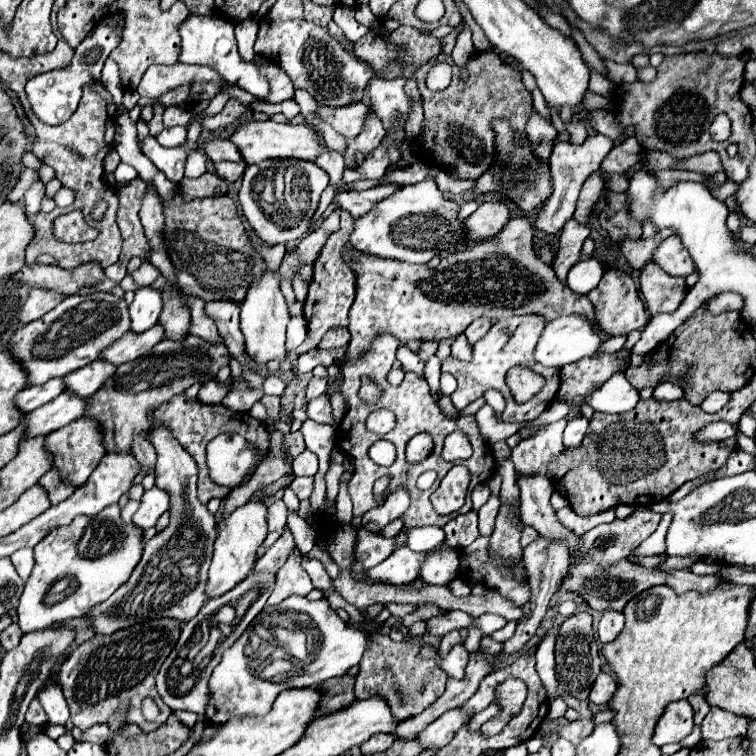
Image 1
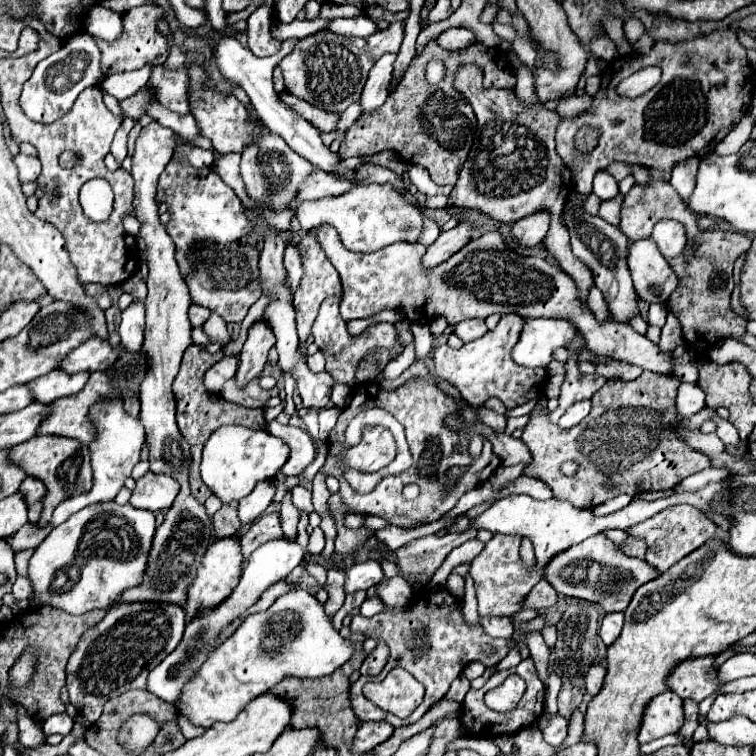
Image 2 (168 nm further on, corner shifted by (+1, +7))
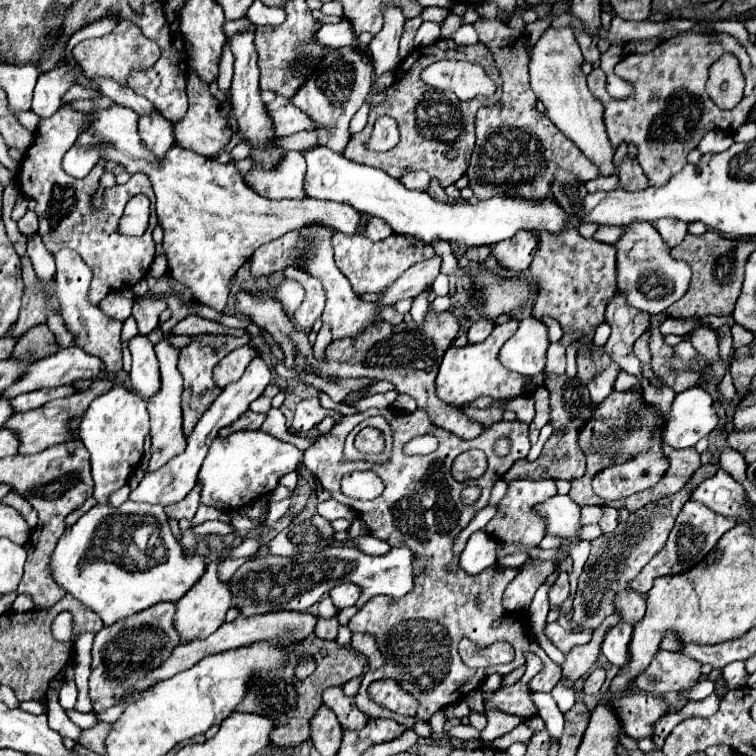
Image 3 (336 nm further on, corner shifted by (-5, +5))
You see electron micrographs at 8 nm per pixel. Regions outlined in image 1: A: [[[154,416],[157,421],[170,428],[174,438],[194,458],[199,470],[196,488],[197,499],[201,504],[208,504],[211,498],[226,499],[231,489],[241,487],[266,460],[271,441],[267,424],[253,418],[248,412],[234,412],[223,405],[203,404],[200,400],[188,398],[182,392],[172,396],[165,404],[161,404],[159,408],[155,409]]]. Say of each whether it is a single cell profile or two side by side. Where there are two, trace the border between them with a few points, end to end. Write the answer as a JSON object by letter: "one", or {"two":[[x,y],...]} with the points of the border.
{"A":{"two":[[266,453],[239,433],[216,435],[205,446],[207,475],[213,483],[230,489]]}}

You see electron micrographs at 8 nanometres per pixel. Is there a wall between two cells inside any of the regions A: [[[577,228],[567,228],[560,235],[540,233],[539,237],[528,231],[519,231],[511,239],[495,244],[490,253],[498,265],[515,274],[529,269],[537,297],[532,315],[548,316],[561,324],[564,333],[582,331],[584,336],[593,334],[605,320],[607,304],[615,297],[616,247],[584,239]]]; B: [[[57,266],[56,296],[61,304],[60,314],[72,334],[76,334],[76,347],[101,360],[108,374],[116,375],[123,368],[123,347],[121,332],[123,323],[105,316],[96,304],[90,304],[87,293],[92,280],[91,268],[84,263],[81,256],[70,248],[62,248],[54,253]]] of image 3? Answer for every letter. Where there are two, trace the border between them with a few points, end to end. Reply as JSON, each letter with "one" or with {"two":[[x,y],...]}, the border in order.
{"A":{"two":[[539,237],[537,249],[530,260],[528,268]]},"B":"one"}

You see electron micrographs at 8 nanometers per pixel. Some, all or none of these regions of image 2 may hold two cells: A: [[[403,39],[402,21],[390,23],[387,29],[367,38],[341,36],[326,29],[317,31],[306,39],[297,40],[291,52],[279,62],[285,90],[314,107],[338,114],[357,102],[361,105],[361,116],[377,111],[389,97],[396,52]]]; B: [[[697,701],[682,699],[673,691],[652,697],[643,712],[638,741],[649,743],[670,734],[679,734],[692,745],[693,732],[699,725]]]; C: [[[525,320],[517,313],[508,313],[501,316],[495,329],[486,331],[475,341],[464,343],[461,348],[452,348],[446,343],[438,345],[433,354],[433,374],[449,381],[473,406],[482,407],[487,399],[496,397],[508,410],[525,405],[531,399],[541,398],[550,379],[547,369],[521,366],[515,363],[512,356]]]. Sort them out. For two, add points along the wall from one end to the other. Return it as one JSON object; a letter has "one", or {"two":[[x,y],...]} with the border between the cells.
{"A":{"two":[[395,53],[384,53],[372,65],[365,78],[359,101]]},"B":{"two":[[683,700],[683,721],[678,733]]},"C":"one"}

